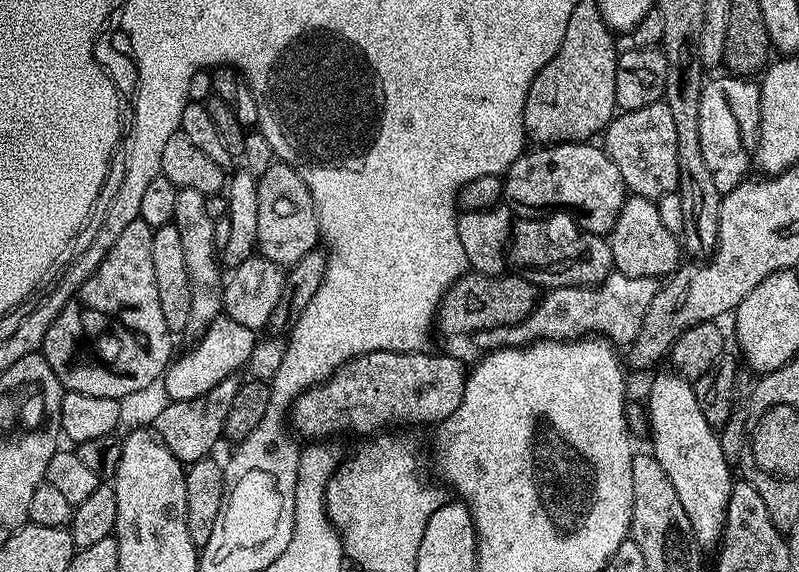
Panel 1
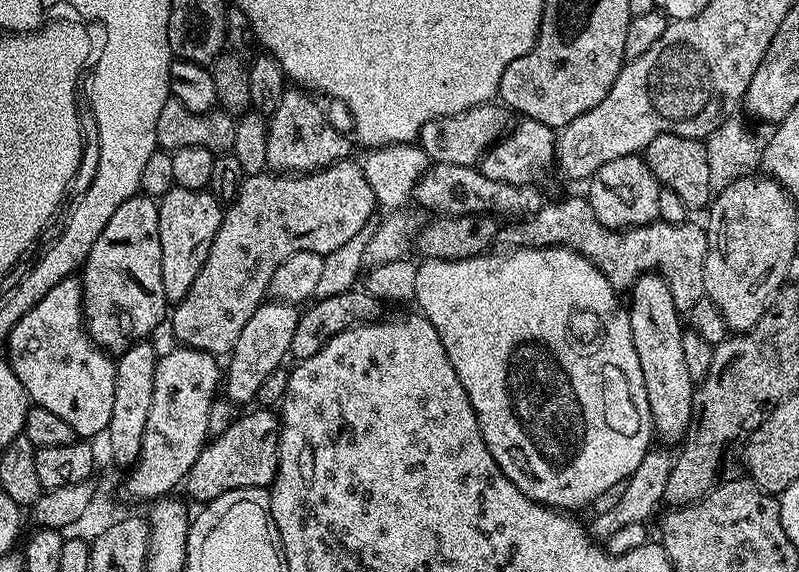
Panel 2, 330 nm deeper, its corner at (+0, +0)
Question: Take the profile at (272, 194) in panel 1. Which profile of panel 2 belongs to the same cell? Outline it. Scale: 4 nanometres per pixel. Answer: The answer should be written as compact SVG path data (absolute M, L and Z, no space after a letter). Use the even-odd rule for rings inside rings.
M298 90L285 91L278 102L278 110L267 123L266 158L268 168L273 173L313 174L340 160L349 159L347 138L324 117L323 110L306 96L309 95Z

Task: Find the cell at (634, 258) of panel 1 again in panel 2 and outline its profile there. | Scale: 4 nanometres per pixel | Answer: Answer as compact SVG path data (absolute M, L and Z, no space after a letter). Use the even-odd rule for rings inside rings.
M639 155L623 156L606 162L606 166L592 173L587 184L586 199L602 226L629 230L657 223L658 194L662 185L652 176L651 170Z

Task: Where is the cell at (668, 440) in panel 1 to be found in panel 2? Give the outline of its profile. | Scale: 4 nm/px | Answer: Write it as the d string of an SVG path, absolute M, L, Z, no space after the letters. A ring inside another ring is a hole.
M655 274L640 277L640 281L630 290L630 296L632 304L627 305L630 334L634 334L638 362L642 362L642 378L646 382L652 427L659 439L661 436L666 443L679 445L692 427L694 395L694 382L690 378L682 350L682 338L686 331L682 314L674 306L668 284Z

